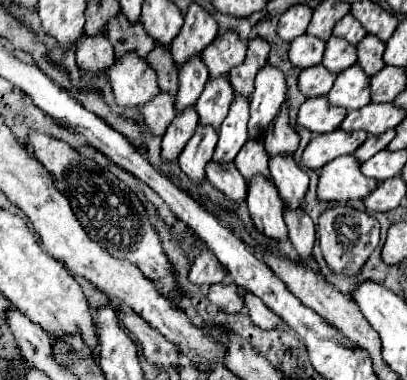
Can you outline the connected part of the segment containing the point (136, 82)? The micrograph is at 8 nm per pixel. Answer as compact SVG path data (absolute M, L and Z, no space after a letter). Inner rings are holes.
M123 54L123 58L115 58L107 74L115 92L115 100L123 108L141 108L143 102L159 94L157 74L151 70L145 58L139 58L139 54Z

